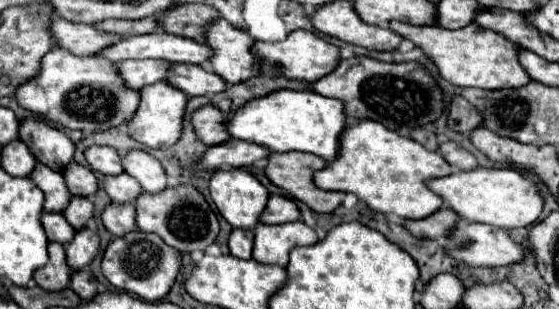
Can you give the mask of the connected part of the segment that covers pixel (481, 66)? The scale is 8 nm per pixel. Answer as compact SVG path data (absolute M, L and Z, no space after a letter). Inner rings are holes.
M390 22L388 28L398 36L412 40L438 68L440 76L454 86L474 86L484 90L496 88L518 88L530 82L526 70L518 62L518 46L508 44L504 36L484 30L478 24L468 24L458 30L444 30L436 26L412 26L404 22Z

